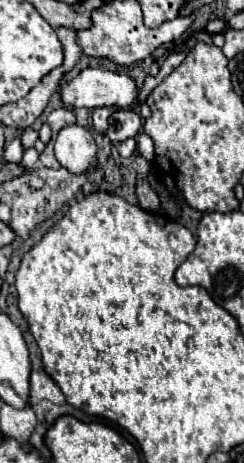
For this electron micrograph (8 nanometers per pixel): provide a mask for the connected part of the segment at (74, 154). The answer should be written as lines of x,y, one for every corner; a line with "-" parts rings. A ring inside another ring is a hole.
81,125
63,127
55,139
55,157
69,173
85,173
95,167
97,145
91,131

